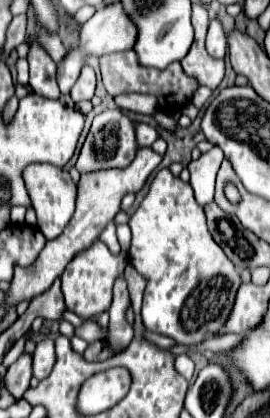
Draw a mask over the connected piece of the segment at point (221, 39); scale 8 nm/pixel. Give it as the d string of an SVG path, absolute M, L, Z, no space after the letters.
M218 19L210 21L210 29L206 35L206 49L210 55L222 59L226 55L228 49L228 41L226 41L226 31L222 27L222 23Z

